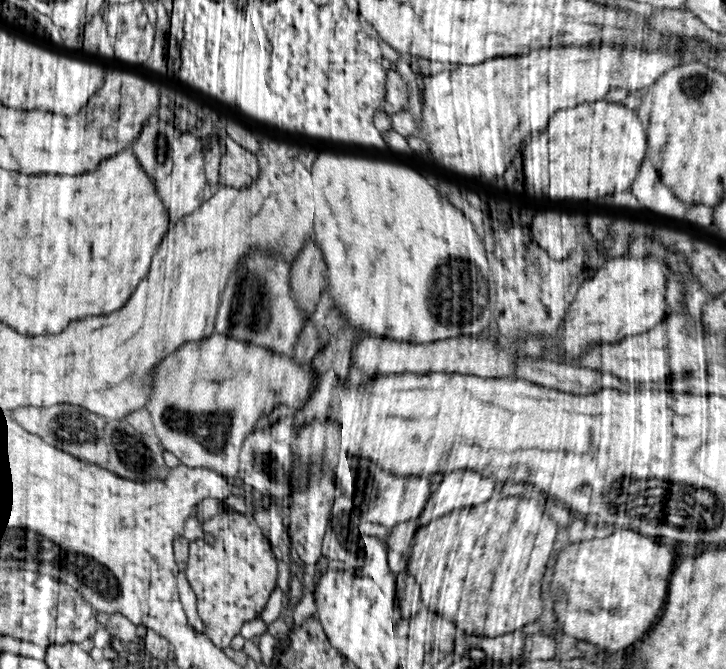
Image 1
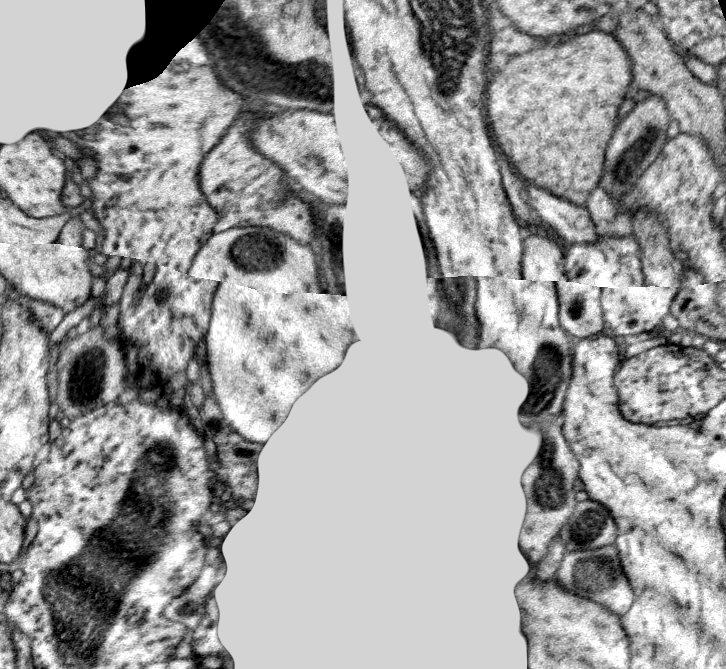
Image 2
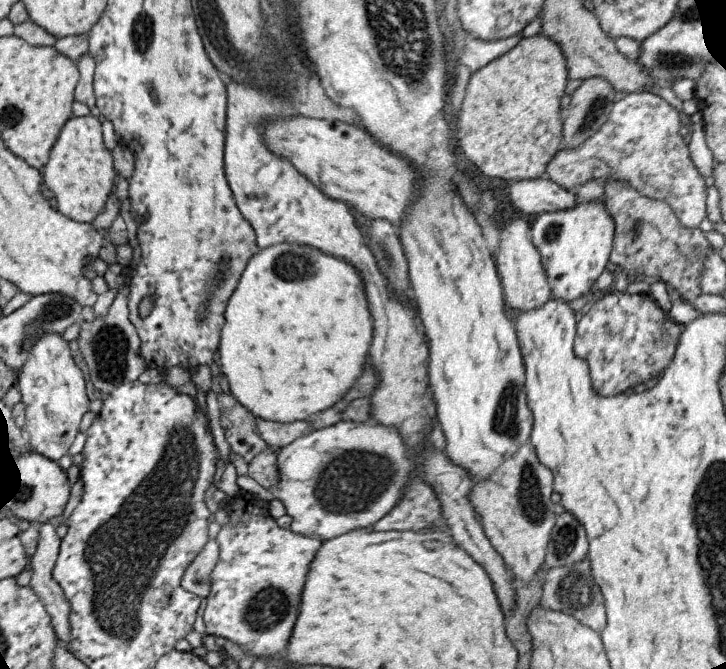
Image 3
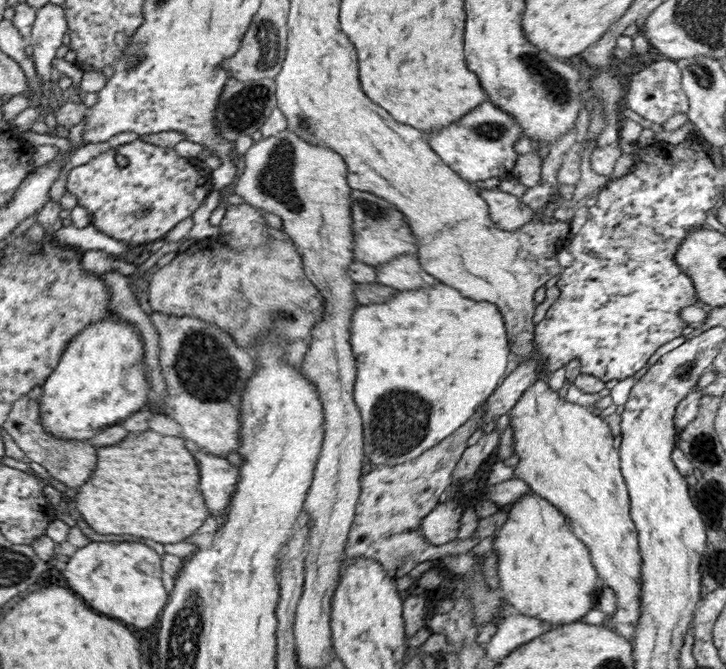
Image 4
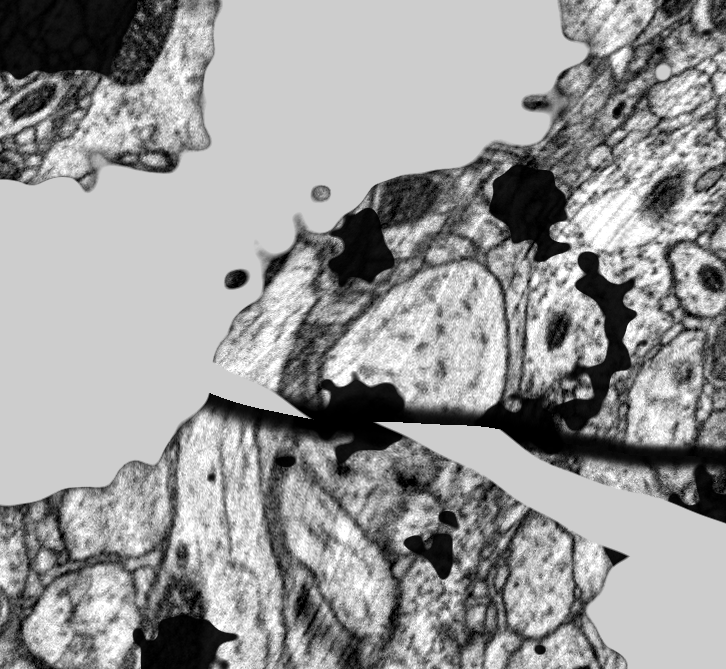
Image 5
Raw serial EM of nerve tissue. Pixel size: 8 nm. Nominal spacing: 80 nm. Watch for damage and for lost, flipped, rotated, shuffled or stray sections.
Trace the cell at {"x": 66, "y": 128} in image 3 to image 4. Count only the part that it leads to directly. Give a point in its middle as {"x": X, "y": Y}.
{"x": 546, "y": 574}

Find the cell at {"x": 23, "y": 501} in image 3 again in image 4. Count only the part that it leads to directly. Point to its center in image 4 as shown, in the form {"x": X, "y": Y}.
{"x": 706, "y": 255}

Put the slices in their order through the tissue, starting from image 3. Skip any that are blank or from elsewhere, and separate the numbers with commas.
3, 2, 5, 1, 4

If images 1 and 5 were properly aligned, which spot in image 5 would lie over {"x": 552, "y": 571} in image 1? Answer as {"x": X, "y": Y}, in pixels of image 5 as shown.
{"x": 112, "y": 562}

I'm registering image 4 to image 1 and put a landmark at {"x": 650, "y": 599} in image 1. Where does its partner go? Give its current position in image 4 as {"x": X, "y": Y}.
{"x": 104, "y": 605}

